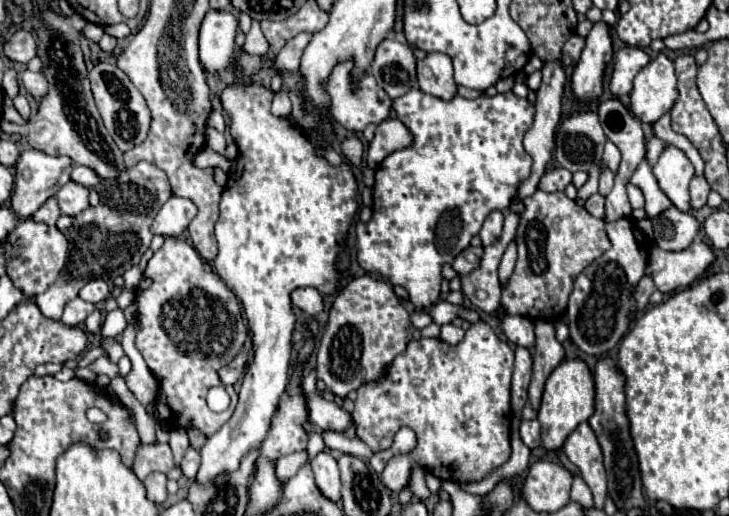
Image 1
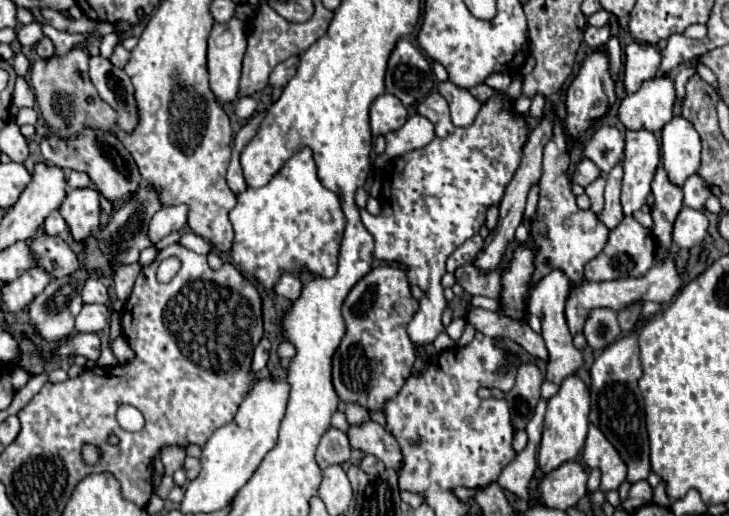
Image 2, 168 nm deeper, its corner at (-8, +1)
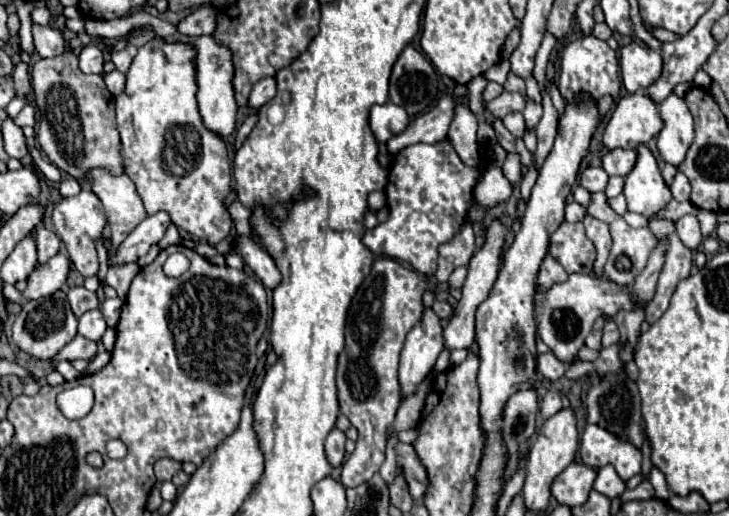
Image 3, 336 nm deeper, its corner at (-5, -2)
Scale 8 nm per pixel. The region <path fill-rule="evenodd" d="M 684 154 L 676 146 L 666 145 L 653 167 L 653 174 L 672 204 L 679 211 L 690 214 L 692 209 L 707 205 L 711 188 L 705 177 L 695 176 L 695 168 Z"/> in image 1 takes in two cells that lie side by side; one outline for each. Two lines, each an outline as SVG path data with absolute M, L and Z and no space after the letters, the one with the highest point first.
M666 145L662 154L653 167L653 174L658 180L658 186L672 201L672 204L690 214L692 207L690 204L689 185L694 174L694 167L685 153L674 145Z
M693 177L689 185L690 204L692 209L701 209L701 207L707 205L707 197L710 191L710 185L705 177Z

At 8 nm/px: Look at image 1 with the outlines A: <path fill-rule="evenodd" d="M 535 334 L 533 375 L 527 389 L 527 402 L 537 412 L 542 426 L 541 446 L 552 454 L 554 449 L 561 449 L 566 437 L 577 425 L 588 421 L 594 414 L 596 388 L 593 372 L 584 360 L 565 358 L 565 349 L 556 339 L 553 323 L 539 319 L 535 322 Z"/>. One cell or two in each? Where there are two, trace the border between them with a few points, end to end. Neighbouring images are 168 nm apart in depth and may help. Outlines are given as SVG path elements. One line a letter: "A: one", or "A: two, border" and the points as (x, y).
A: two, border (564, 357), (547, 376), (542, 387), (537, 411)

